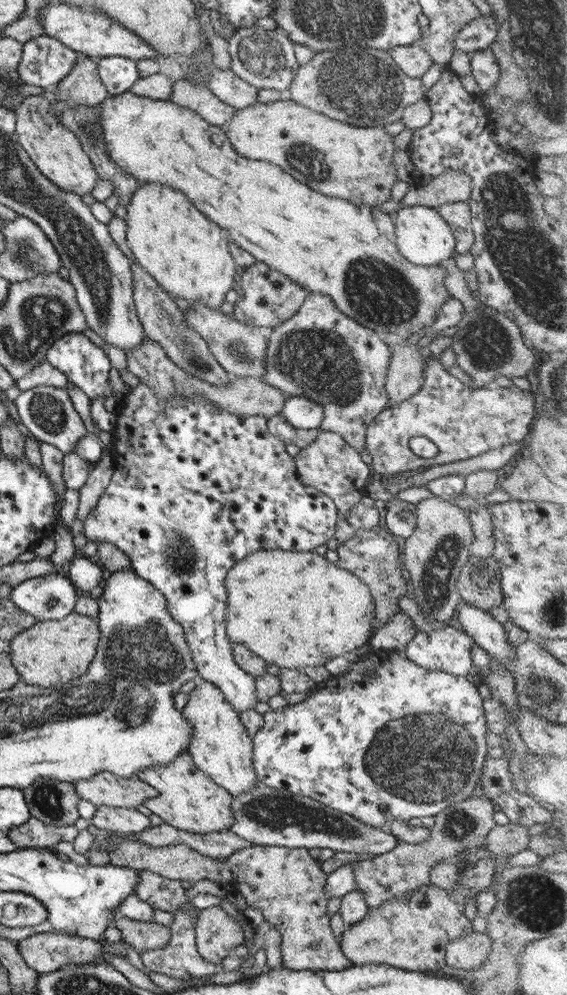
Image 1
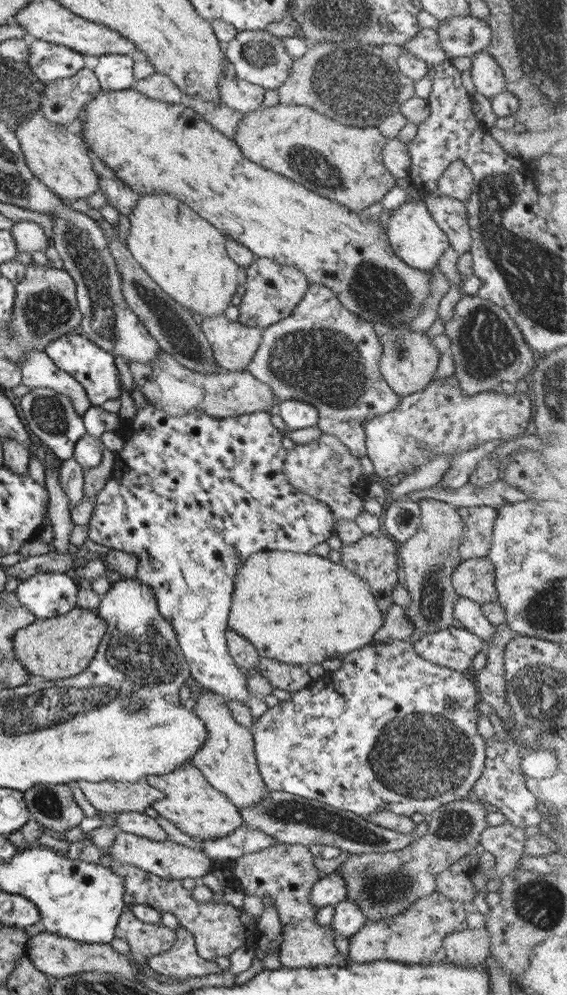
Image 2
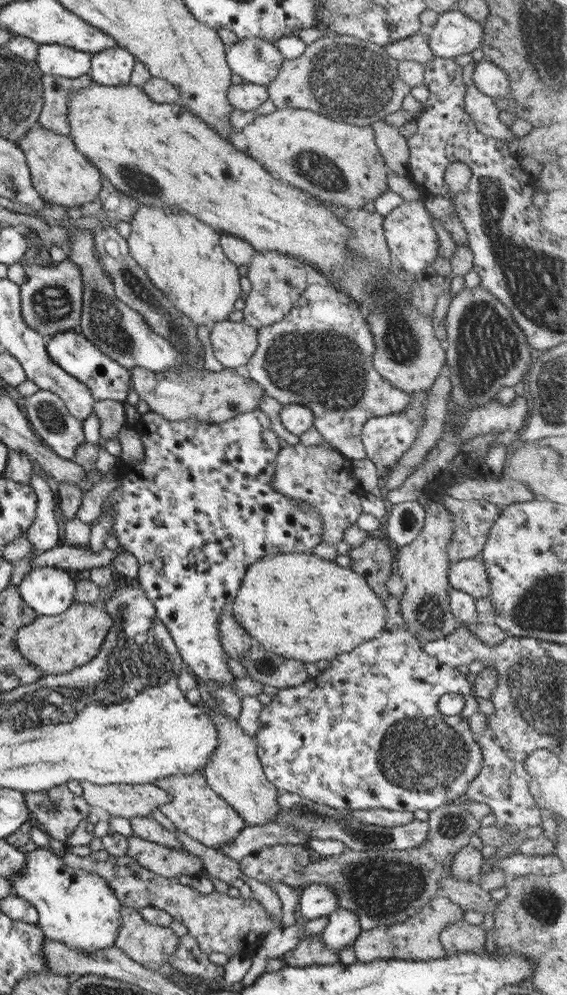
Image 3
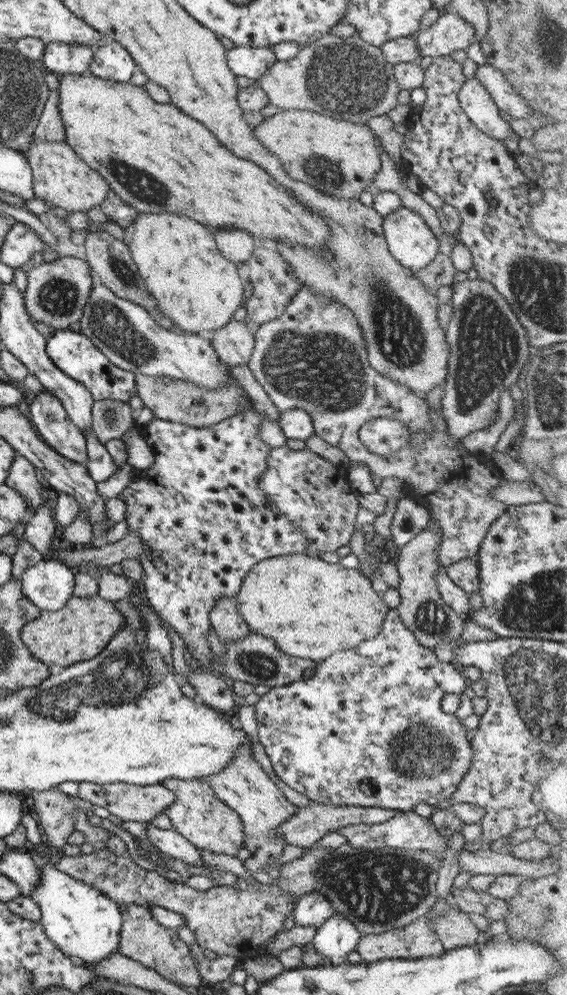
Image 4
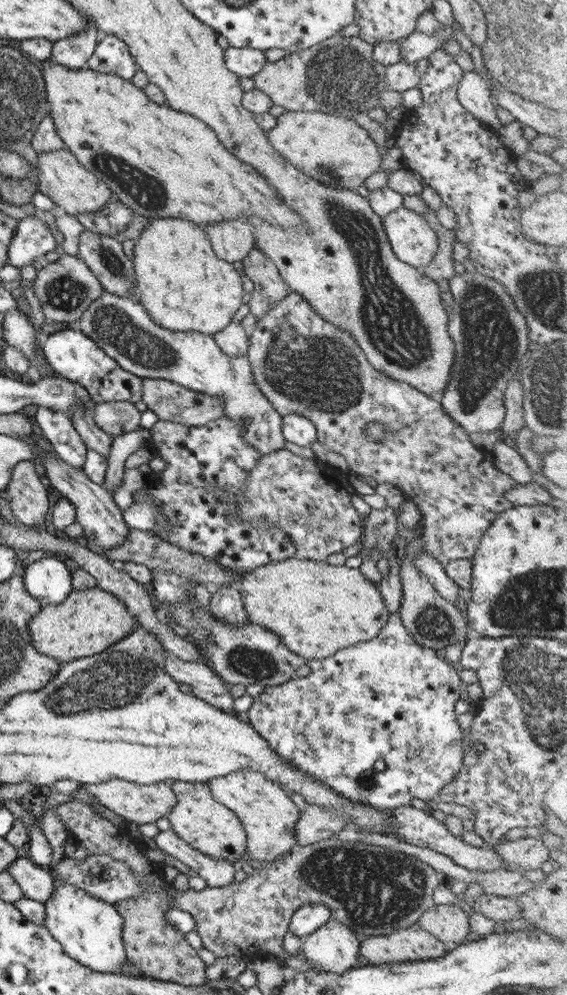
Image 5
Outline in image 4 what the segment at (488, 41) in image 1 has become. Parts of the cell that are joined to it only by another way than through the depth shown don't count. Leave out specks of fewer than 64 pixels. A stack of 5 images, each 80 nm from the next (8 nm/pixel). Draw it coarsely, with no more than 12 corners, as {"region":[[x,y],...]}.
{"region":[[452,9],[414,36],[420,57],[464,51],[473,27]]}

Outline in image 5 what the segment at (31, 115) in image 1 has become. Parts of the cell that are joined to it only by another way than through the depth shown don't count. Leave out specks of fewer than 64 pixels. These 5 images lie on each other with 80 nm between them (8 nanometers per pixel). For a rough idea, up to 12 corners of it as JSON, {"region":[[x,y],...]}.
{"region":[[65,148],[36,154],[37,191],[68,215],[113,196]]}

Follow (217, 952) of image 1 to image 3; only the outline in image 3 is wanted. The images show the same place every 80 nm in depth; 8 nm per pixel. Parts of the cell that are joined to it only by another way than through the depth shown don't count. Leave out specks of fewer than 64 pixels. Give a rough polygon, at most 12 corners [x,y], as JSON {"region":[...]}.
{"region":[[67,852],[121,908],[152,907],[200,952],[251,954],[280,926],[253,899],[201,895],[127,855]]}

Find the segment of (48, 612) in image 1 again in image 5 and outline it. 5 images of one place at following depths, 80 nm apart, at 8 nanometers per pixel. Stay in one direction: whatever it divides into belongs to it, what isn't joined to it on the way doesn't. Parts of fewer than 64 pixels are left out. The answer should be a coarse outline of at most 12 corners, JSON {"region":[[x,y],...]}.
{"region":[[45,555],[20,571],[39,604],[59,604],[71,591],[63,561]]}

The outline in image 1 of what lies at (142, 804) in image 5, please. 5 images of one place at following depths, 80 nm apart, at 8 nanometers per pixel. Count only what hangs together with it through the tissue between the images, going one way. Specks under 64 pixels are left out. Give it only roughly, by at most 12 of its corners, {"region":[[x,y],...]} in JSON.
{"region":[[99,771],[72,783],[95,807],[134,809],[157,796],[137,778]]}

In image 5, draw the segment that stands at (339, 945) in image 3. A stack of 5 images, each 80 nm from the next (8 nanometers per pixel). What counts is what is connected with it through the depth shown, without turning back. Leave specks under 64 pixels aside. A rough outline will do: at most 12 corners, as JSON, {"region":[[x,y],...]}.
{"region":[[330,918],[300,944],[304,970],[357,966],[359,937]]}

